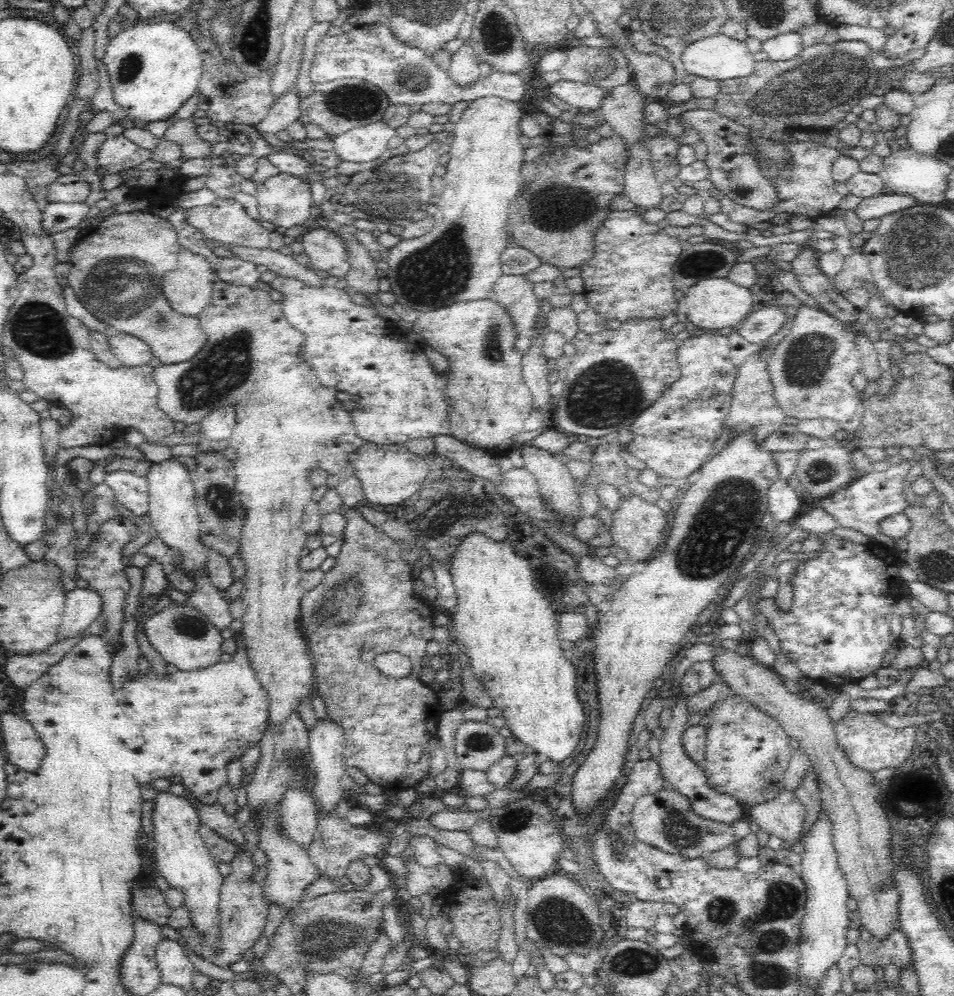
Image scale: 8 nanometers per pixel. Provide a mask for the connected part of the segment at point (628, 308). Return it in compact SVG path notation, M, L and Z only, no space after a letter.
M609 212L609 218L604 222L596 234L596 248L594 258L580 268L583 270L584 298L592 305L594 311L608 320L618 319L622 322L630 319L663 319L671 312L675 312L678 301L674 299L674 271L673 267L681 254L678 239L668 236L665 230L659 230L656 225L650 225L636 212Z

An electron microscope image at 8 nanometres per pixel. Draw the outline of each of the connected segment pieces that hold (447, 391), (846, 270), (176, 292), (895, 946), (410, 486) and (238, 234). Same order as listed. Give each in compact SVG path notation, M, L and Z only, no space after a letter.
M495 298L458 302L446 308L440 307L426 314L419 314L407 329L420 334L423 342L448 361L443 397L447 404L449 435L489 453L506 452L511 438L525 431L524 424L533 410L531 392L523 378L524 353L516 349L516 340L520 334L516 331L514 319L508 309Z
M852 253L844 259L841 271L833 280L834 286L839 294L854 287L854 282L873 282L872 269L870 261L864 256L864 253Z
M183 249L178 256L176 272L168 272L163 280L163 293L174 313L184 318L200 316L212 304L213 286L218 280L211 264L198 254Z
M894 930L890 938L882 942L878 942L873 936L861 937L856 946L859 949L860 962L876 969L878 976L881 975L884 968L888 970L888 966L894 966L900 972L916 971L914 959L912 959L914 958L912 947L900 930Z
M366 442L358 450L355 460L355 477L361 482L363 499L374 506L398 506L414 498L422 490L428 476L429 464L426 458L412 454L405 445L378 445Z
M217 198L212 205L198 206L187 213L188 225L196 227L205 239L218 240L220 244L249 246L258 249L270 249L271 231L260 226L254 218L234 199Z

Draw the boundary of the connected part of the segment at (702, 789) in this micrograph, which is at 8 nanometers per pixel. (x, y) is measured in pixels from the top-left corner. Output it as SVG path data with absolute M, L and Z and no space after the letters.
M680 693L676 696L676 702L671 704L671 721L664 729L663 737L660 740L660 753L657 761L659 762L659 767L664 777L663 788L676 789L686 796L688 801L692 803L692 809L694 809L698 815L718 821L720 824L732 826L734 822L740 822L740 820L746 818L742 801L734 795L712 789L712 784L708 781L706 771L686 753L682 736L684 736L684 730L688 728L688 718L690 718L691 714L690 708L688 708L688 702L690 702L690 696L686 694Z

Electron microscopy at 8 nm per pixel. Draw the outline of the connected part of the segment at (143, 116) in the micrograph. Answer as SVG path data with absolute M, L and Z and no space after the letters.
M136 18L131 26L122 29L110 38L103 63L108 68L110 80L115 86L117 104L125 111L126 115L130 115L129 118L148 123L176 116L183 104L197 93L197 86L203 74L203 58L188 29L184 29L178 23L166 20L146 22Z

